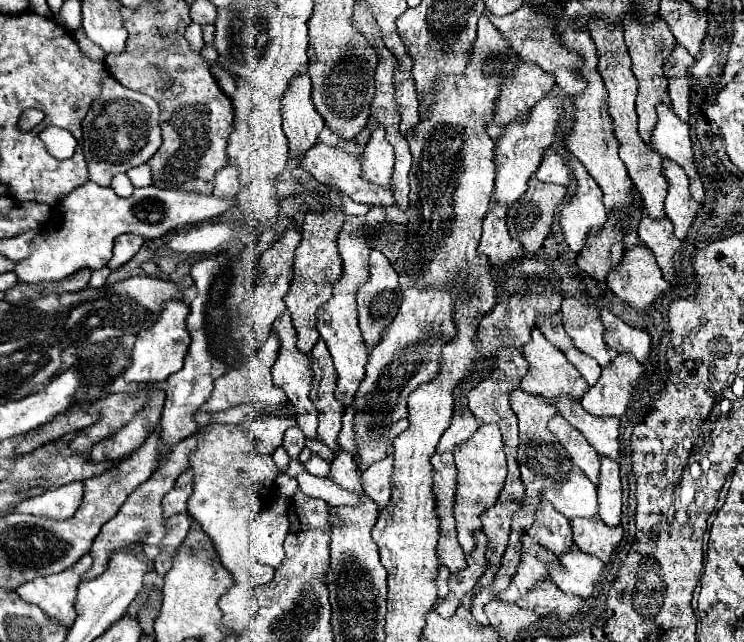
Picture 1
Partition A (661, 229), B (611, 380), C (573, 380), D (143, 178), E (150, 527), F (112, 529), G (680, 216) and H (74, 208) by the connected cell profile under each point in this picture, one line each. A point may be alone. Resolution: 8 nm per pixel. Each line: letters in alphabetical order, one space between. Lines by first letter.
A
B
C
D
E F
G
H

